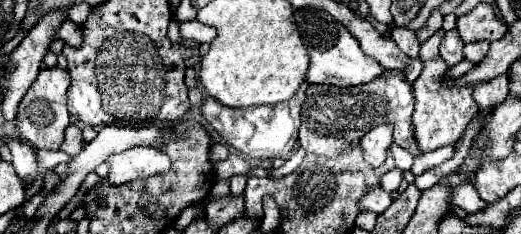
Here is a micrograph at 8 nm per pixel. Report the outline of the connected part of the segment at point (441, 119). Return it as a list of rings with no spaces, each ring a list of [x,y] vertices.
[[[440,28],[434,36],[430,36],[426,42],[422,42],[420,58],[424,60],[424,68],[418,76],[418,80],[412,84],[416,108],[412,114],[414,124],[414,138],[420,148],[420,152],[432,152],[440,146],[454,144],[466,130],[468,122],[478,114],[478,106],[472,100],[472,88],[442,88],[442,76],[448,70],[446,62],[438,54],[438,44],[444,36],[444,28]]]

